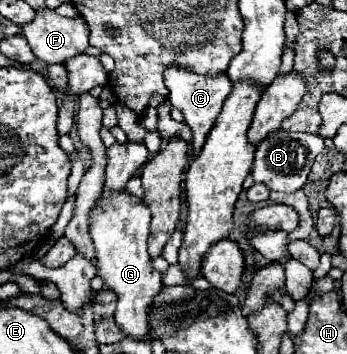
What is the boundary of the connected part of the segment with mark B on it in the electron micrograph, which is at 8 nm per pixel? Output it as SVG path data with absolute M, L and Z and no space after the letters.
M278 129L264 137L256 145L256 157L252 165L252 177L256 183L264 183L270 191L282 191L282 193L294 193L304 187L306 177L312 169L314 157L324 149L324 139L320 135L308 135L308 133L290 133L284 129Z

